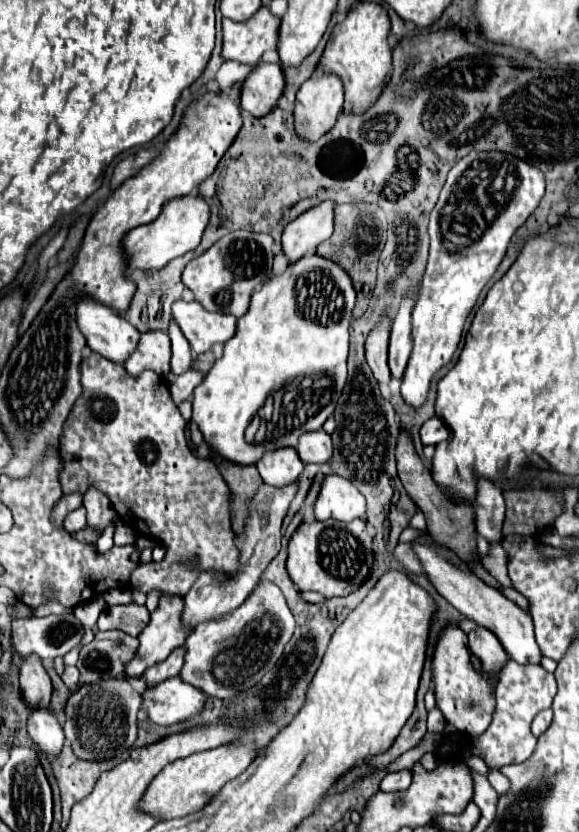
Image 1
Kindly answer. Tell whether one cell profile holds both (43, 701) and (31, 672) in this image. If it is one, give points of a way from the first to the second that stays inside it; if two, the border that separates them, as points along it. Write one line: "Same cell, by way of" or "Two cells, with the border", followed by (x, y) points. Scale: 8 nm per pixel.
Same cell, by way of (45, 699)

